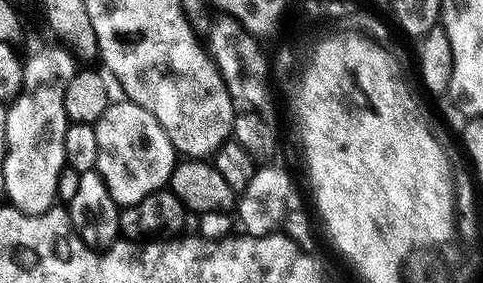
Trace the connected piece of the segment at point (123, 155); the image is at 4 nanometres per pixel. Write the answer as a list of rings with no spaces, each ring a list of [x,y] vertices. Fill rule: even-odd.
[[[120,98],[117,104],[116,101],[109,103],[106,114],[98,118],[94,127],[98,134],[98,162],[94,171],[106,182],[110,198],[121,208],[142,202],[146,194],[161,191],[171,181],[178,153],[150,110],[142,110],[134,101]]]

